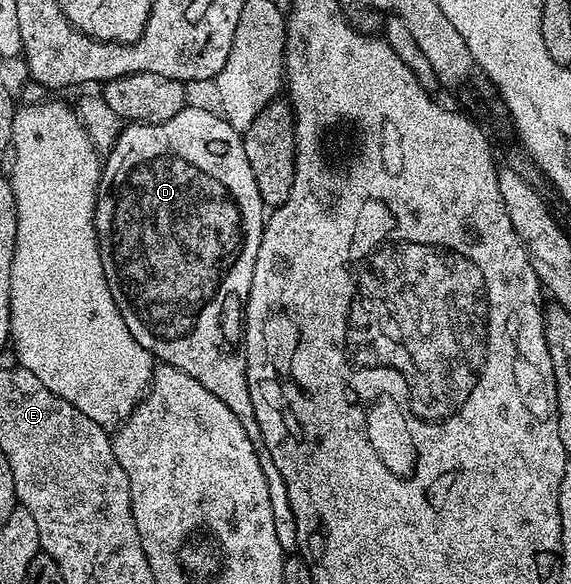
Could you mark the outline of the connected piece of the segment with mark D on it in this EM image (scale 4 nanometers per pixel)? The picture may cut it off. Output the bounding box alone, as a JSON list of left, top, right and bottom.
[94,105,298,552]

